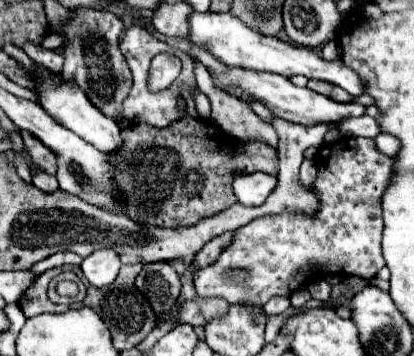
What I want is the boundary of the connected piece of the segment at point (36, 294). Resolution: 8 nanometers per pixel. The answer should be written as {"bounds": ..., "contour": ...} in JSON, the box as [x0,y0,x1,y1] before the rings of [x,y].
{"bounds":[18,265,82,317],"contour":[[[62,265],[62,267],[48,269],[42,275],[38,275],[36,281],[24,291],[24,295],[18,301],[18,307],[22,309],[22,313],[26,317],[34,317],[34,315],[40,315],[40,313],[66,313],[68,309],[72,309],[72,305],[56,305],[56,303],[52,303],[48,299],[48,295],[46,295],[50,279],[54,275],[58,275],[58,273],[62,273],[62,271],[74,271],[78,277],[82,277],[80,267],[74,267],[74,265]]]}

